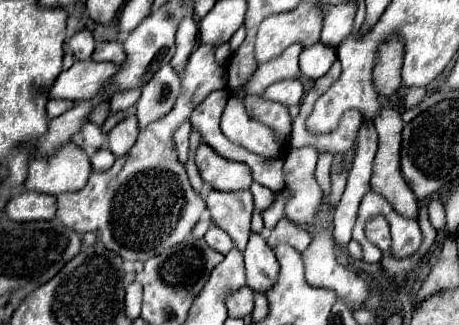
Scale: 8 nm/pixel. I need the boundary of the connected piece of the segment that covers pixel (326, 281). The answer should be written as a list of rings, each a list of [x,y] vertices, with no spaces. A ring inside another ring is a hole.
[[[320,229],[312,237],[312,243],[306,247],[306,251],[302,251],[302,259],[306,265],[306,281],[310,285],[334,289],[336,295],[344,299],[352,309],[366,301],[366,281],[336,261],[332,233],[328,229]]]

